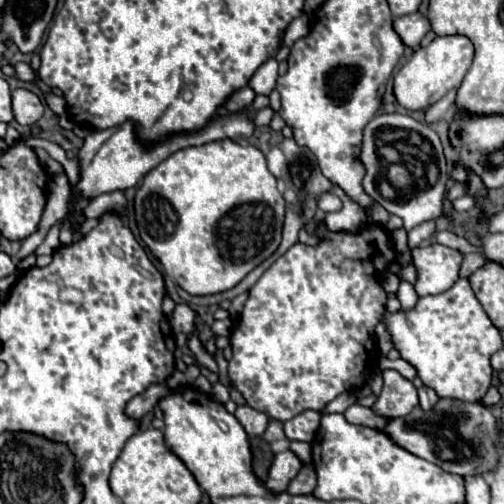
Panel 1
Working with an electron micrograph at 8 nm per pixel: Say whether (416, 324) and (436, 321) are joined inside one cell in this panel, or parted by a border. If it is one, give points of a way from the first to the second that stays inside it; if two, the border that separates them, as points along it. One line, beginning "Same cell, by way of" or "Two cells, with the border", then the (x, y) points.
Same cell, by way of (434, 316)

